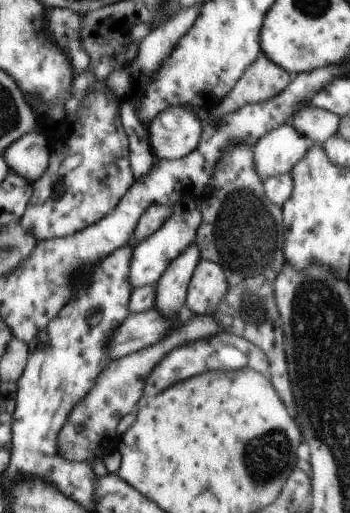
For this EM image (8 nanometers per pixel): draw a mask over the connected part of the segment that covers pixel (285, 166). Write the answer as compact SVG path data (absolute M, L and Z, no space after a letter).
M290 123L270 130L253 147L253 166L258 178L265 182L278 174L290 174L310 143Z

